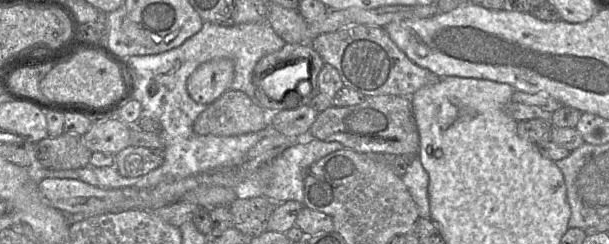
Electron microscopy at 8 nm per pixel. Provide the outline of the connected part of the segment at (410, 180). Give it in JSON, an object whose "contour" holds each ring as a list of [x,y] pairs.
{"contour":[[[419,158],[411,163],[402,180],[418,207],[420,218],[431,218],[428,197],[429,175]]]}

